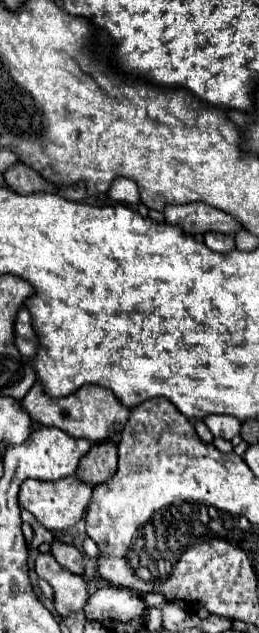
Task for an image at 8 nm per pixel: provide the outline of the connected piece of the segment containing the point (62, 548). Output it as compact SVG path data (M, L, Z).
M55 540L55 542L51 544L51 554L53 554L55 560L57 560L65 570L69 570L71 574L77 574L77 576L83 576L83 574L85 574L83 554L81 554L75 546Z

